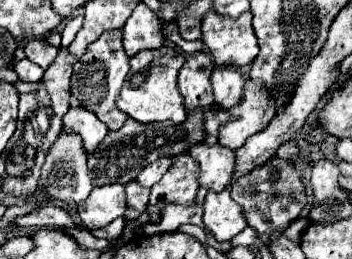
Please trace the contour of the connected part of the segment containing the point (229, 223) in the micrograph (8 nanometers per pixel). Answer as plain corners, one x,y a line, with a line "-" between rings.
208,191
204,199
204,225
214,233
216,241
230,241
248,223
242,215
242,207
230,197
230,191

